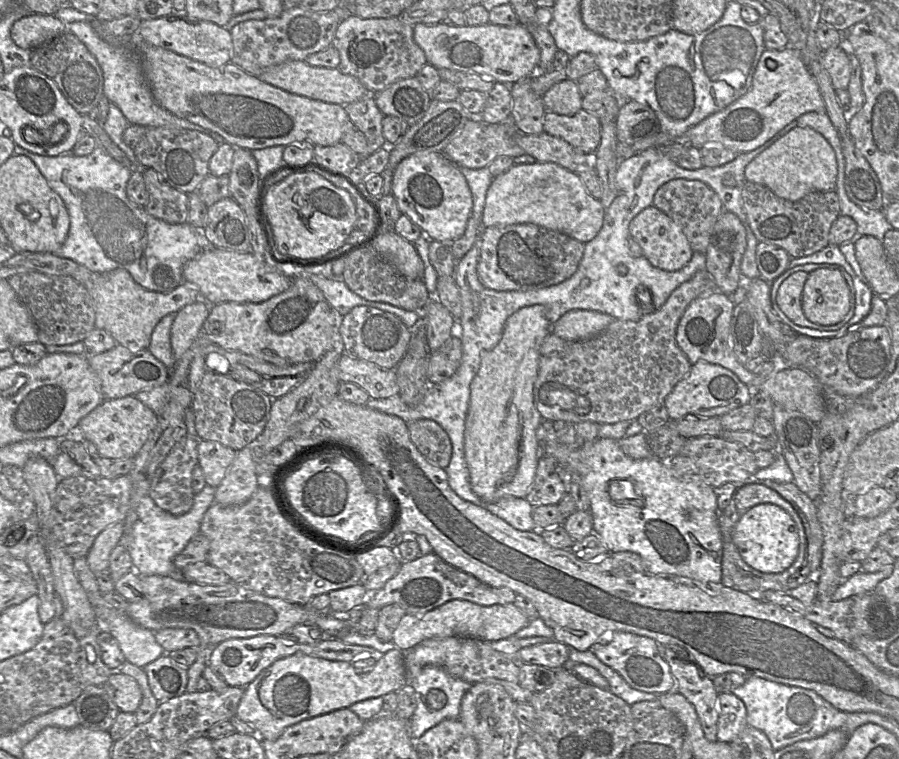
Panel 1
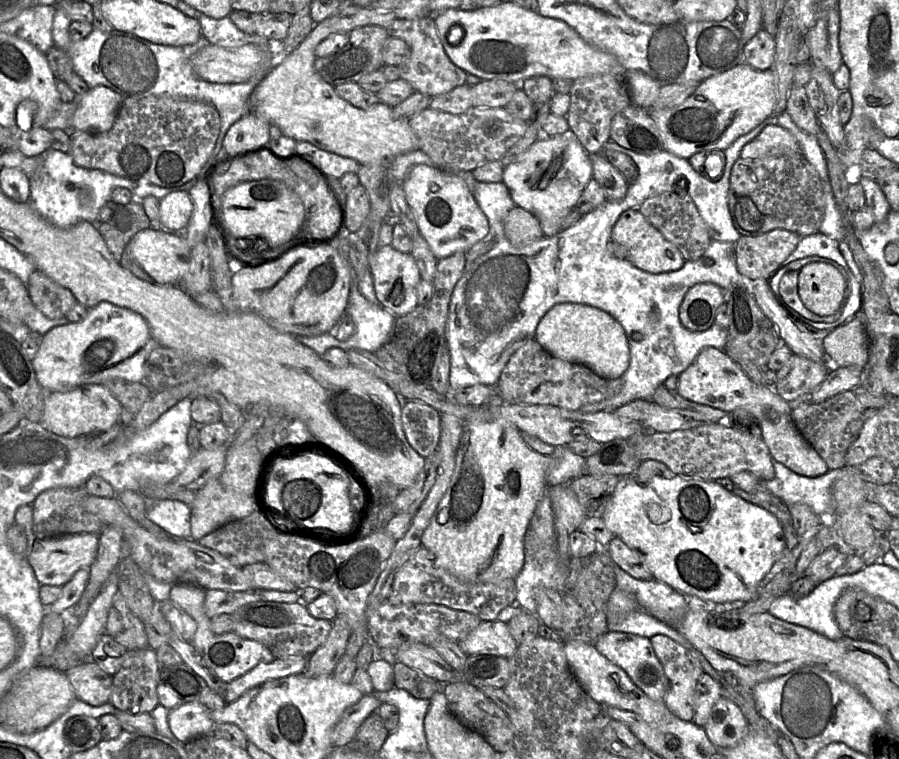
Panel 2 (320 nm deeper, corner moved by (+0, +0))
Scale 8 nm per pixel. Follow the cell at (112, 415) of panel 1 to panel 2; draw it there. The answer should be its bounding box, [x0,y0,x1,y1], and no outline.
[40,384,123,437]

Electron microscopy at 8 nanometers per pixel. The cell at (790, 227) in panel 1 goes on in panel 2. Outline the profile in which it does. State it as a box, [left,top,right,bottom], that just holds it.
[729,151,825,237]

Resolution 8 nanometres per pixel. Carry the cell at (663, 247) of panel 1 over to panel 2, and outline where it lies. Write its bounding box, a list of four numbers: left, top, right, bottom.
[611,208,686,274]

